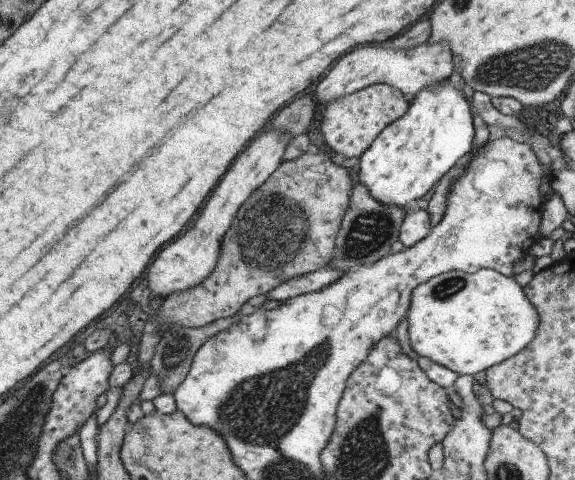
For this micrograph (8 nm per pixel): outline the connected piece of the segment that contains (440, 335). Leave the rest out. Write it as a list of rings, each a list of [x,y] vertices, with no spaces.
[[[479,269],[474,273],[464,273],[461,271],[447,271],[431,277],[427,282],[418,284],[411,292],[409,304],[406,310],[408,340],[409,346],[415,354],[432,360],[434,363],[440,364],[442,367],[452,370],[456,375],[474,375],[475,373],[484,371],[491,365],[497,364],[514,354],[517,354],[532,338],[535,336],[536,328],[538,327],[538,312],[537,309],[527,300],[522,288],[514,281],[513,276],[505,276],[497,272],[495,269]]]

